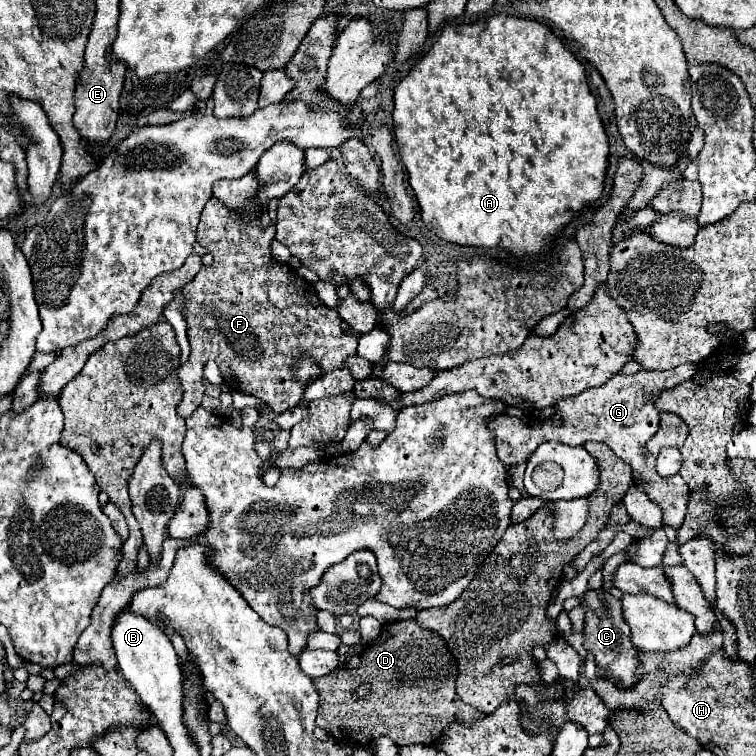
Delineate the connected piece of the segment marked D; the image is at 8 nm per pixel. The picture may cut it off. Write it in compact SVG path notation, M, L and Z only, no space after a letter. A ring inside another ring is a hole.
M415 619L387 623L373 643L361 653L359 669L335 669L329 675L315 679L315 689L319 693L319 711L317 727L325 729L333 739L347 743L351 747L365 747L381 735L389 735L397 745L435 745L441 731L451 721L475 721L483 719L481 711L475 711L471 705L465 705L455 693L457 665L449 655L447 645L439 635L427 629L419 629ZM359 683L371 683L371 695L367 699L351 699L351 691Z

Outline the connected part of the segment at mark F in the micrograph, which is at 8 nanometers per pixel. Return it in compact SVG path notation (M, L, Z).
M215 197L207 201L201 213L197 241L215 261L211 267L201 267L195 279L183 287L183 315L191 343L191 355L179 367L183 385L179 415L183 419L201 403L203 367L209 359L219 365L225 383L233 391L263 399L275 413L283 413L303 401L307 387L299 387L291 379L291 363L303 351L311 351L323 363L323 373L349 367L353 379L371 375L371 363L357 355L359 337L341 329L339 315L319 301L311 283L301 279L293 267L273 259L269 251L273 233L273 225L265 231L259 223L255 227L239 227L235 215Z

